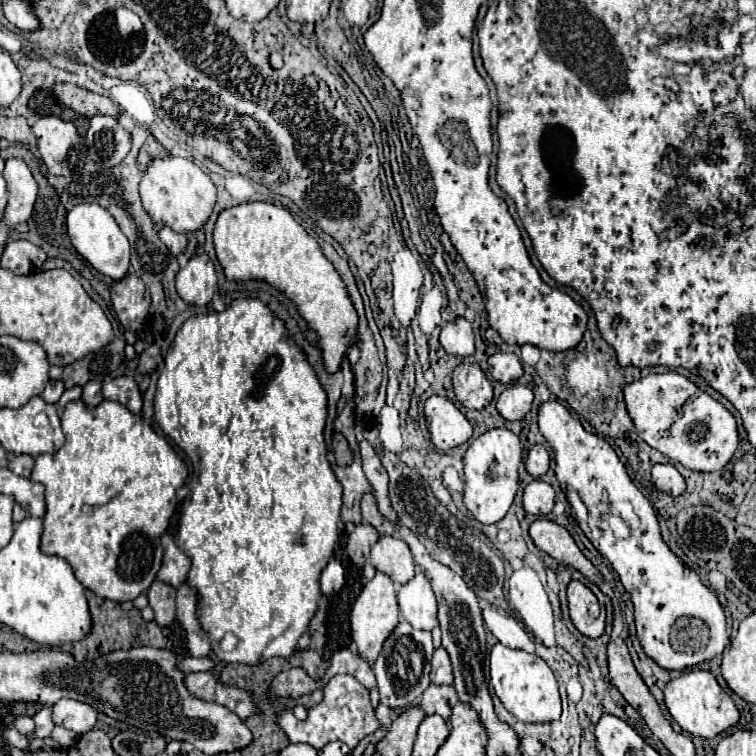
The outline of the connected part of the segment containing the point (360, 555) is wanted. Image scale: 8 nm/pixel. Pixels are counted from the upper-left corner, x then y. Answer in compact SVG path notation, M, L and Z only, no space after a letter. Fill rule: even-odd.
M359 523L355 525L355 529L349 533L347 537L347 545L345 545L345 553L349 555L349 559L357 565L363 567L363 563L367 561L367 553L373 547L373 543L379 539L377 531L369 525L369 523Z

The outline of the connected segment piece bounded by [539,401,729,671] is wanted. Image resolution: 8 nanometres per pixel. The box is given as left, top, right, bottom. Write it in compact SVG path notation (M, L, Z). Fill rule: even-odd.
M547 401L539 407L539 431L555 449L557 481L565 487L565 493L575 493L587 507L587 521L577 521L581 531L619 573L625 591L631 595L637 639L643 651L659 667L679 671L721 655L729 645L729 635L717 595L667 547L653 505L633 485L611 445L603 437L585 431L579 419L557 401ZM623 501L631 503L637 515L637 525L633 525L629 539L617 539L609 527L613 503Z

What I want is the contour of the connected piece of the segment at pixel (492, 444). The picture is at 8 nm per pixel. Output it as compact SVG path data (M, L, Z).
M489 429L469 445L463 457L465 463L463 503L475 515L477 521L493 525L507 515L519 487L517 469L521 465L521 459L523 459L521 441L509 429Z

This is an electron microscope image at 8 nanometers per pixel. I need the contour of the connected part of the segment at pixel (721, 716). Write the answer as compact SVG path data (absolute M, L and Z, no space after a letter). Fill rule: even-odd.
M693 669L693 671L683 673L681 677L669 681L665 685L663 693L665 693L665 705L667 705L669 713L673 715L673 719L679 723L679 727L683 731L691 733L693 737L711 739L711 737L731 729L739 721L739 711L737 711L731 695L725 693L719 687L713 673L709 673L705 669Z

